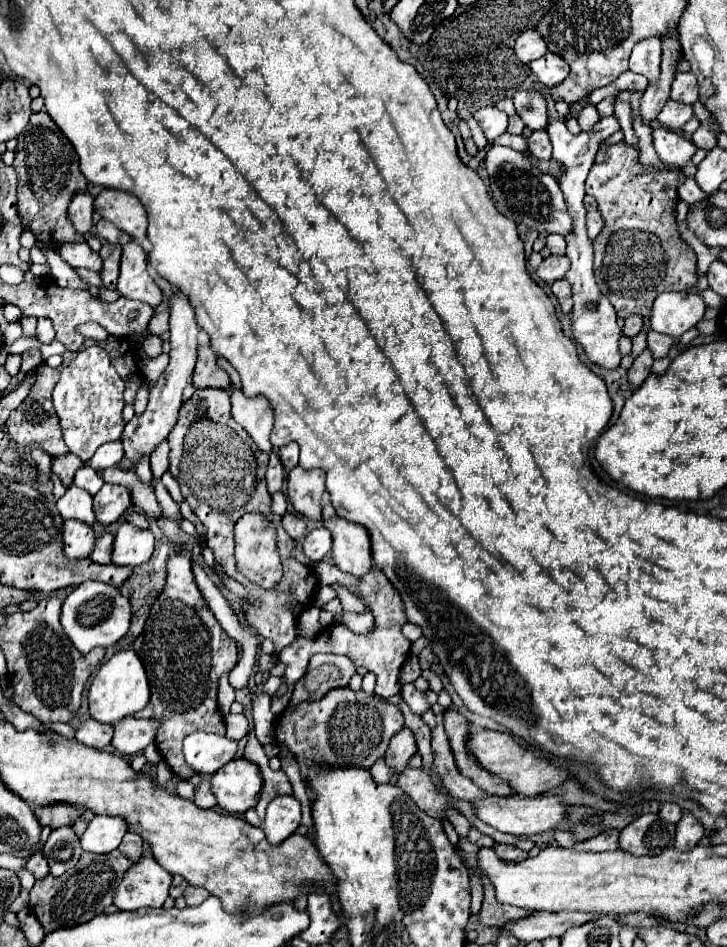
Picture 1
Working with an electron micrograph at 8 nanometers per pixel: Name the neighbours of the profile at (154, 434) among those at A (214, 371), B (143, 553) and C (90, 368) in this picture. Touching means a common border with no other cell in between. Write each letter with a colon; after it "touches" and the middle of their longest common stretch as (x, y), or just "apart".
A: touches (195, 363)
B: apart
C: touches (122, 431)

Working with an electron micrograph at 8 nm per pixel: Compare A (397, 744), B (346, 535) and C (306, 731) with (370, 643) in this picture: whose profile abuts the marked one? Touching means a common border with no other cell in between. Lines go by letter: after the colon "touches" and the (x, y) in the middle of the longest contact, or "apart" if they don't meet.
A: apart
B: touches (352, 574)
C: touches (380, 696)

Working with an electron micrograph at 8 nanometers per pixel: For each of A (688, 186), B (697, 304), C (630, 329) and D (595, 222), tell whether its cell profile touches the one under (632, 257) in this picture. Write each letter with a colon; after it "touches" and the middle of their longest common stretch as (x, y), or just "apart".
A: touches (678, 186)
B: touches (657, 296)
C: touches (635, 315)
D: touches (603, 223)

